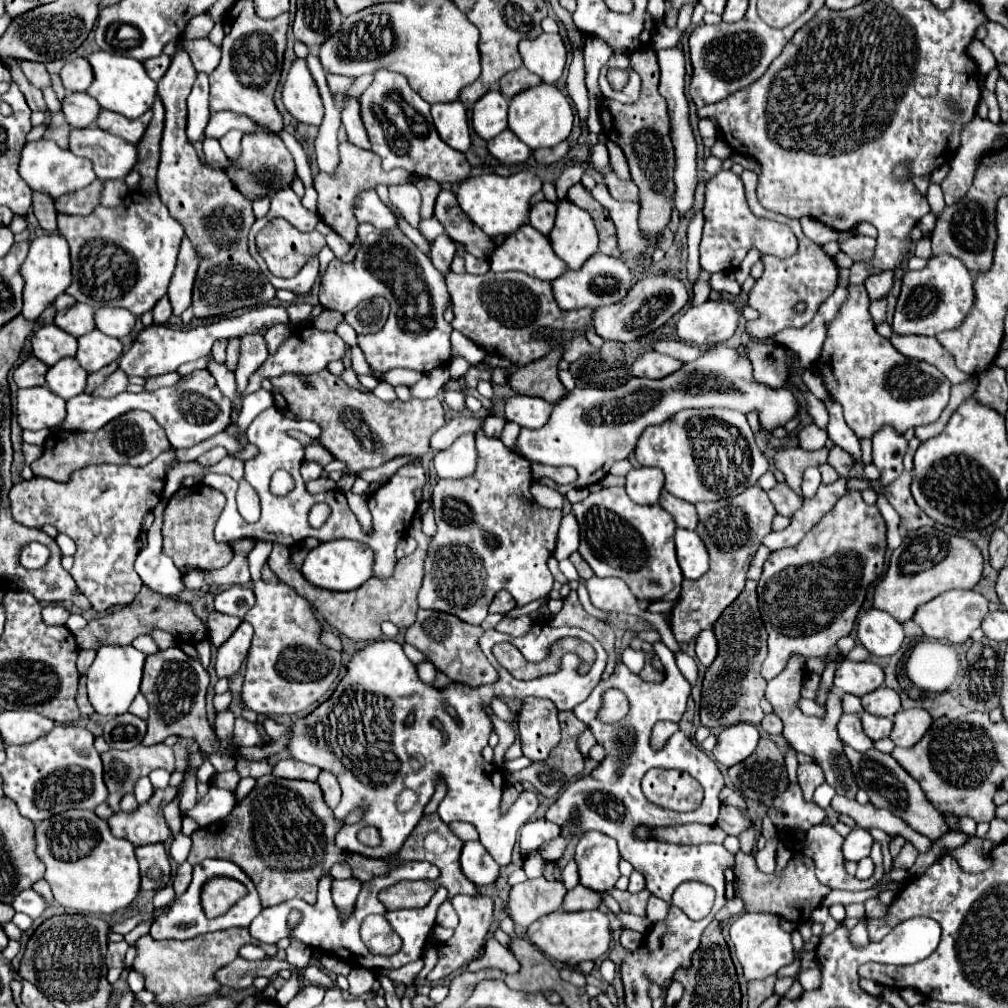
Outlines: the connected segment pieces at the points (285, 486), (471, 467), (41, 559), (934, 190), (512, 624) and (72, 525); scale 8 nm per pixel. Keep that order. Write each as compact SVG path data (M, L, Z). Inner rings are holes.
M279 471L279 473L273 475L273 481L271 481L271 493L273 495L285 497L293 489L295 489L295 481L293 481L293 477L287 471Z
M461 435L451 449L441 451L433 459L435 471L441 479L463 479L477 469L477 445L475 435Z
M29 543L27 547L23 547L19 562L27 569L42 568L49 559L49 549L41 543Z
M931 183L929 185L929 191L927 191L927 201L931 207L945 207L945 201L943 201L943 193L941 193L941 187Z
M527 615L515 617L515 619L503 617L503 619L495 625L495 629L501 631L501 633L509 633L509 635L517 637L517 635L525 635L525 633L531 629L531 625L533 625L533 621L531 621L531 617L527 617Z
M165 451L145 467L107 463L89 465L75 471L65 483L33 477L31 481L21 481L11 488L9 504L17 523L27 527L51 523L57 531L75 541L75 565L69 573L95 611L129 605L143 587L141 577L133 569L137 557L135 539L141 533L143 515L149 513L161 497L165 485L165 463L173 457L173 451Z

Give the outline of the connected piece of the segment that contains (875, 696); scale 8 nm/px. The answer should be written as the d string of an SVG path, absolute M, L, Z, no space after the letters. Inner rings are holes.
M879 687L879 689L863 695L861 703L863 703L863 709L877 709L877 711L871 711L871 715L889 717L889 719L901 709L899 695L889 687Z

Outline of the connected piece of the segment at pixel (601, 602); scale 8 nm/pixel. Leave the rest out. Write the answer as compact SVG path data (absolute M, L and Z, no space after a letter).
M591 577L585 581L585 587L589 591L591 603L597 609L603 611L611 611L611 613L631 613L631 615L639 615L639 607L637 607L637 599L635 595L629 591L629 587L625 585L625 581L617 579L617 577Z

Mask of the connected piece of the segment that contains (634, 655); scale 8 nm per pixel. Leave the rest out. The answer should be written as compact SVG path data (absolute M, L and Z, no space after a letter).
M627 647L621 655L623 663L633 671L633 673L639 673L643 669L643 663L645 663L645 655L641 651L633 651L631 647Z

